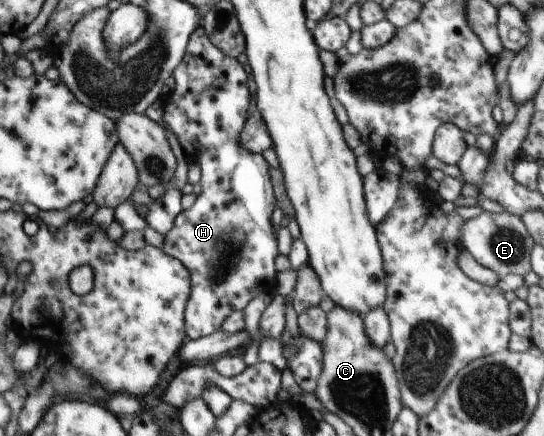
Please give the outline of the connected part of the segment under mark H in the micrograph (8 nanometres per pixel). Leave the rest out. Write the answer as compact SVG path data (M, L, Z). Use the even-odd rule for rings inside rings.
M202 25L191 34L189 38L185 55L182 62L173 70L172 85L166 92L164 112L161 123L166 129L170 129L181 143L183 150L183 159L187 163L198 163L201 171L200 184L201 194L196 197L192 207L186 210L181 210L181 213L175 218L173 227L169 230L165 237L165 244L162 250L167 252L167 255L172 255L179 259L181 263L189 270L191 280L191 291L186 308L184 311L184 328L187 332L188 339L196 340L203 336L211 335L213 332L222 329L223 322L237 310L244 310L251 299L261 295L261 293L269 289L269 285L276 287L277 274L279 268L275 266L275 259L280 255L278 250L277 233L271 224L271 215L278 207L277 200L272 186L271 176L269 173L270 165L263 157L263 154L256 154L247 151L240 142L240 135L243 131L245 122L249 117L247 109L249 109L249 87L247 86L247 73L241 65L241 62L236 58L227 57L218 47L215 47L211 40L207 37L206 31Z

